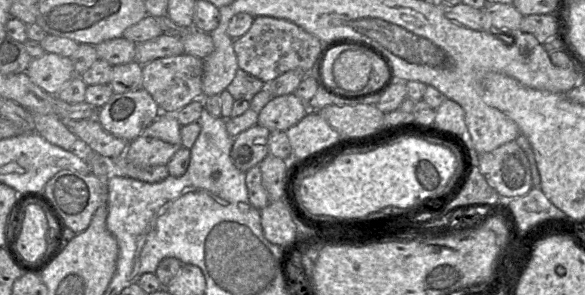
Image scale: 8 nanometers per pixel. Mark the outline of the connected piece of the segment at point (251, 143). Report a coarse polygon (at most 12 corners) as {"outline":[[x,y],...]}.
{"outline":[[255,125],[233,139],[231,159],[246,173],[269,155],[272,132]]}

